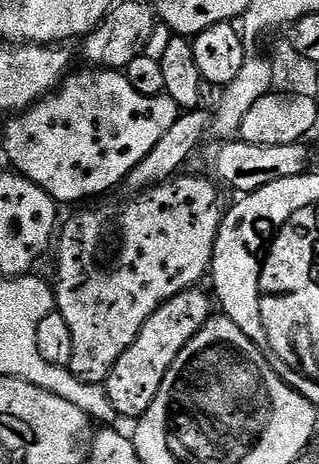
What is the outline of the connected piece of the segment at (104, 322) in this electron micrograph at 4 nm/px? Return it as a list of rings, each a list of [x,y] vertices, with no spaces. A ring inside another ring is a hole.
[[[186,174],[168,178],[149,190],[136,193],[128,202],[107,202],[104,206],[73,215],[64,226],[62,223],[54,247],[59,263],[55,266],[53,289],[57,312],[65,324],[69,324],[69,336],[73,336],[69,368],[77,380],[85,384],[106,383],[113,364],[117,364],[125,348],[137,340],[145,320],[182,290],[198,287],[199,281],[202,278],[204,281],[210,271],[221,221],[219,194],[210,177],[194,178]]]

